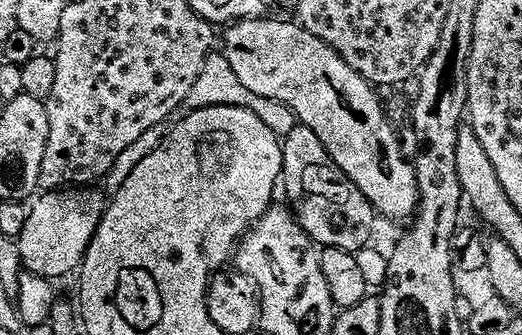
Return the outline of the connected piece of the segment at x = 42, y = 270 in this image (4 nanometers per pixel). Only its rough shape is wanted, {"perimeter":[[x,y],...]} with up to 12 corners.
{"perimeter":[[89,186],[32,201],[25,272],[80,269],[107,207]]}

